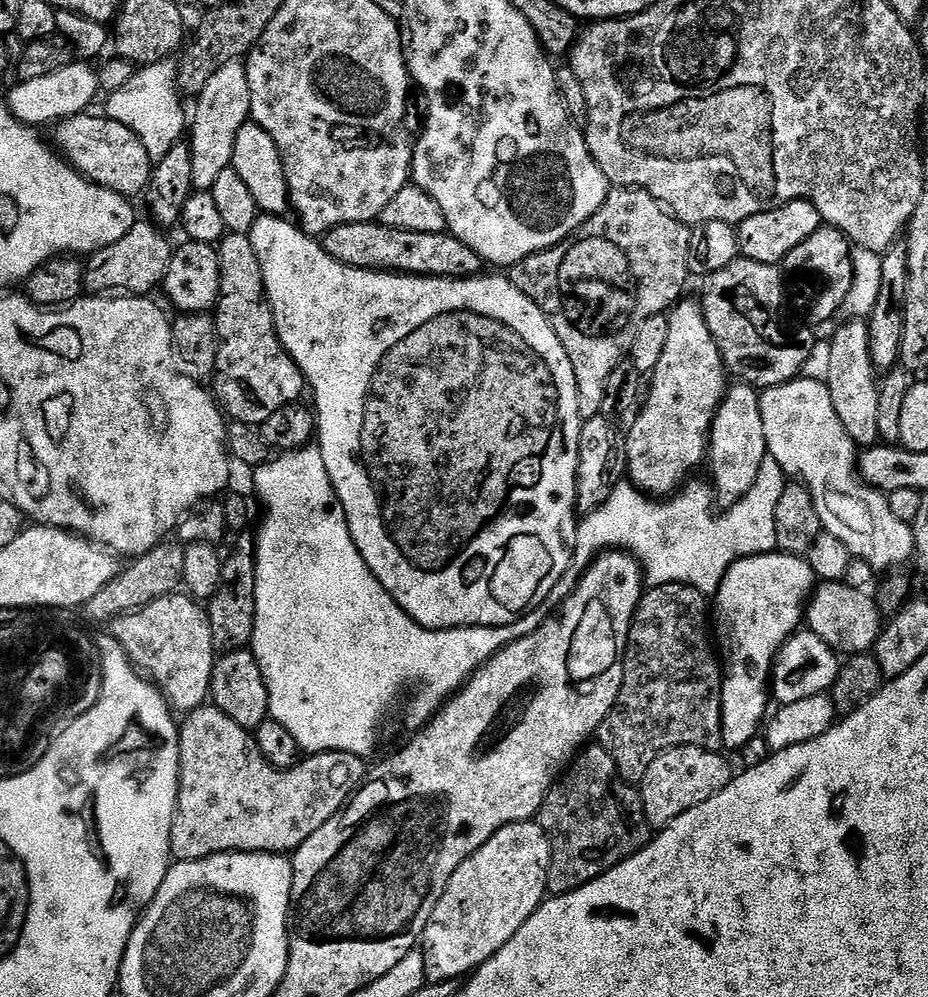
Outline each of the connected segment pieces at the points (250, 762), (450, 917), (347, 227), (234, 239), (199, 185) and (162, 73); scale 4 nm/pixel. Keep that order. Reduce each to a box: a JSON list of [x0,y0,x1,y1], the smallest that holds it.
[[172,706,366,861],[422,822,552,981],[322,222,485,280],[214,232,306,425],[187,60,252,192],[107,59,186,161]]

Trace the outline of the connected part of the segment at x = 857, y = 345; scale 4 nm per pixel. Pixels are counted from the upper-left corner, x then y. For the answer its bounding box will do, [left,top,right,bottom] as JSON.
[826,319,881,449]

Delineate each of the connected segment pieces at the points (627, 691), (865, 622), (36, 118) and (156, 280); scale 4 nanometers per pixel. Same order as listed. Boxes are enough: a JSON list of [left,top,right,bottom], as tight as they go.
[[598,584,724,785],[806,582,886,657],[6,62,100,126],[84,218,174,297]]

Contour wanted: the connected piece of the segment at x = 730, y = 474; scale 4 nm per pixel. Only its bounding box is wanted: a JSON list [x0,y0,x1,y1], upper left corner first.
[706,382,769,506]

